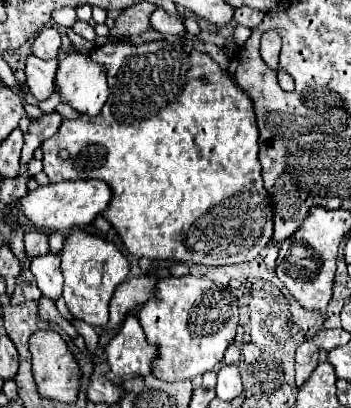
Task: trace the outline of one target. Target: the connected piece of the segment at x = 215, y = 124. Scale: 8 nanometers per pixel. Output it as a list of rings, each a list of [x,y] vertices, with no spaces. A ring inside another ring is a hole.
[[[128,41],[122,43],[108,43],[90,51],[90,59],[102,63],[106,67],[108,85],[110,85],[110,101],[104,105],[98,117],[78,117],[74,121],[62,121],[58,133],[42,143],[44,151],[44,173],[50,177],[52,183],[58,181],[74,181],[74,179],[102,179],[112,187],[112,201],[108,209],[102,213],[120,233],[126,249],[134,257],[148,257],[148,259],[170,259],[180,263],[200,263],[200,265],[236,265],[244,261],[252,261],[260,255],[260,251],[272,241],[274,231],[274,213],[268,201],[268,193],[264,189],[260,177],[260,161],[258,161],[258,127],[256,127],[256,113],[250,95],[236,85],[228,71],[220,69],[220,65],[206,53],[194,49],[182,41],[150,41],[132,45]],[[58,151],[70,151],[70,159],[62,161]]]

